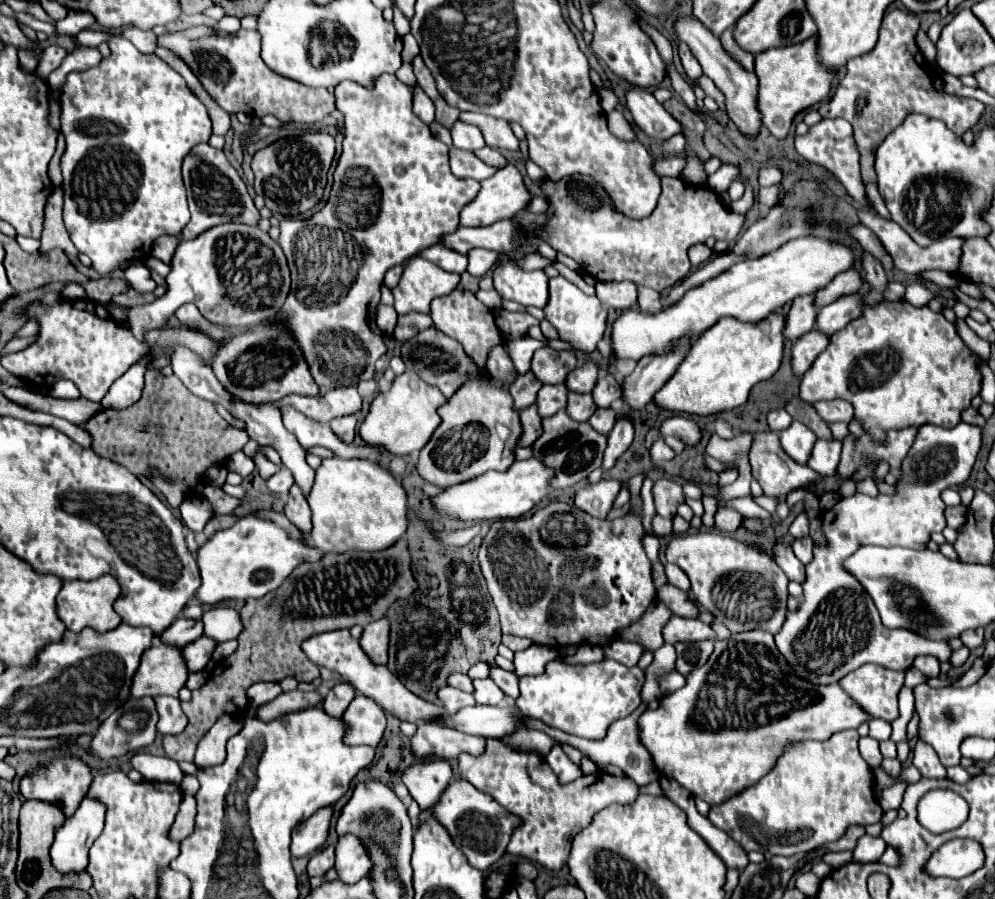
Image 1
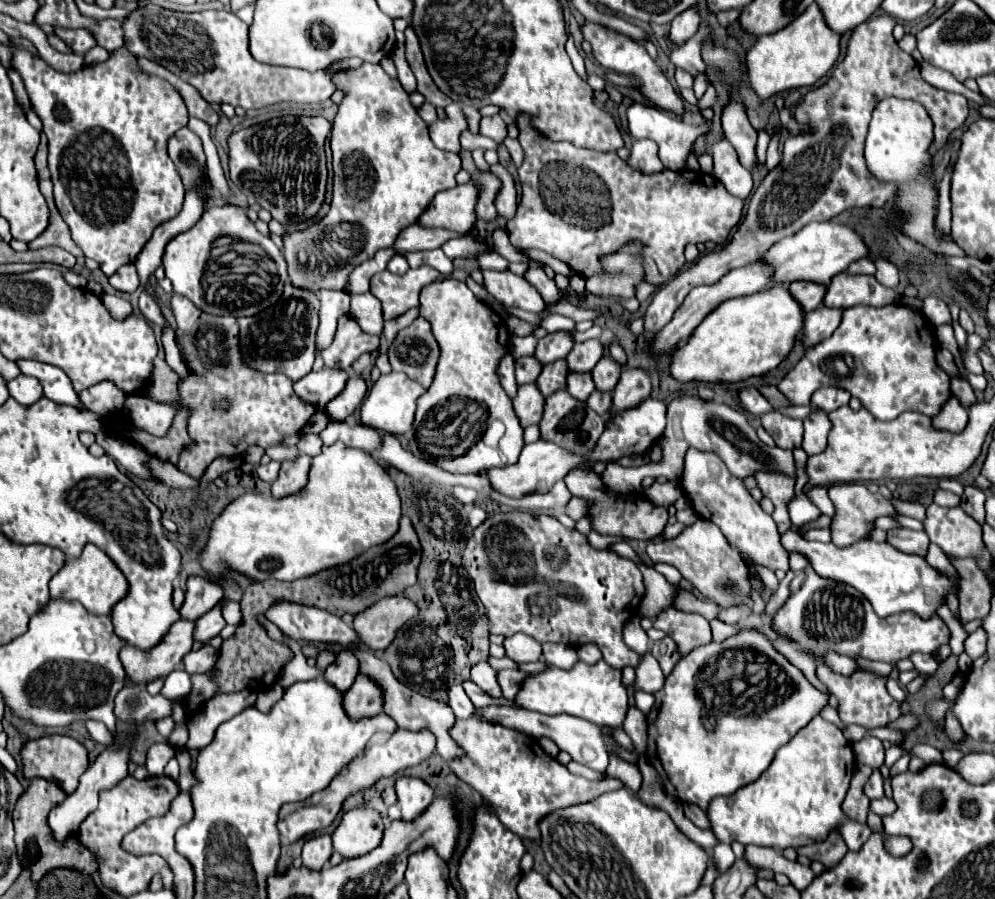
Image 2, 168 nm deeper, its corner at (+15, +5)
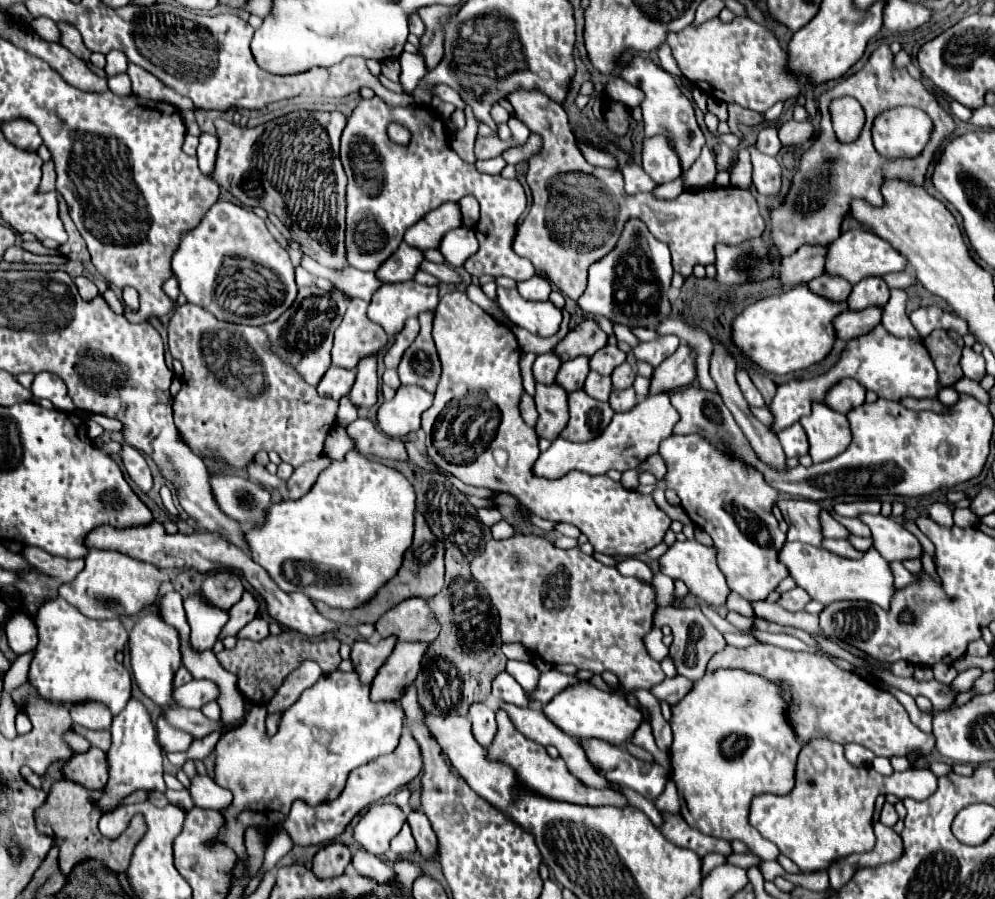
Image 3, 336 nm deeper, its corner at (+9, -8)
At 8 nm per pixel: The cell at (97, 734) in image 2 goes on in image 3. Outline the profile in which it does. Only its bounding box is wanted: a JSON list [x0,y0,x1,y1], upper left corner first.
[71,705,111,731]

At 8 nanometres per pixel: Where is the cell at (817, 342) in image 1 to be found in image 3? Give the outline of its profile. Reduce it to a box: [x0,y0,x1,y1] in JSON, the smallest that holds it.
[833,307,883,341]

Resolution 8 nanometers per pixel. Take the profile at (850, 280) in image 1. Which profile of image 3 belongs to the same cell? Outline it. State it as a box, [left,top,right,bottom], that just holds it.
[883,271,917,289]

